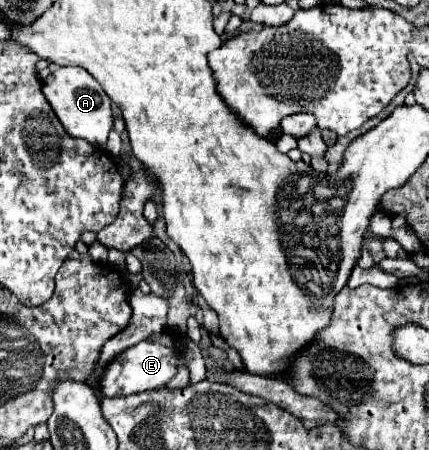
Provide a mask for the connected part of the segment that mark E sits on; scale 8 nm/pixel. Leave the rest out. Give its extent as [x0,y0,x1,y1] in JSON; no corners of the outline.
[103,341,177,397]

